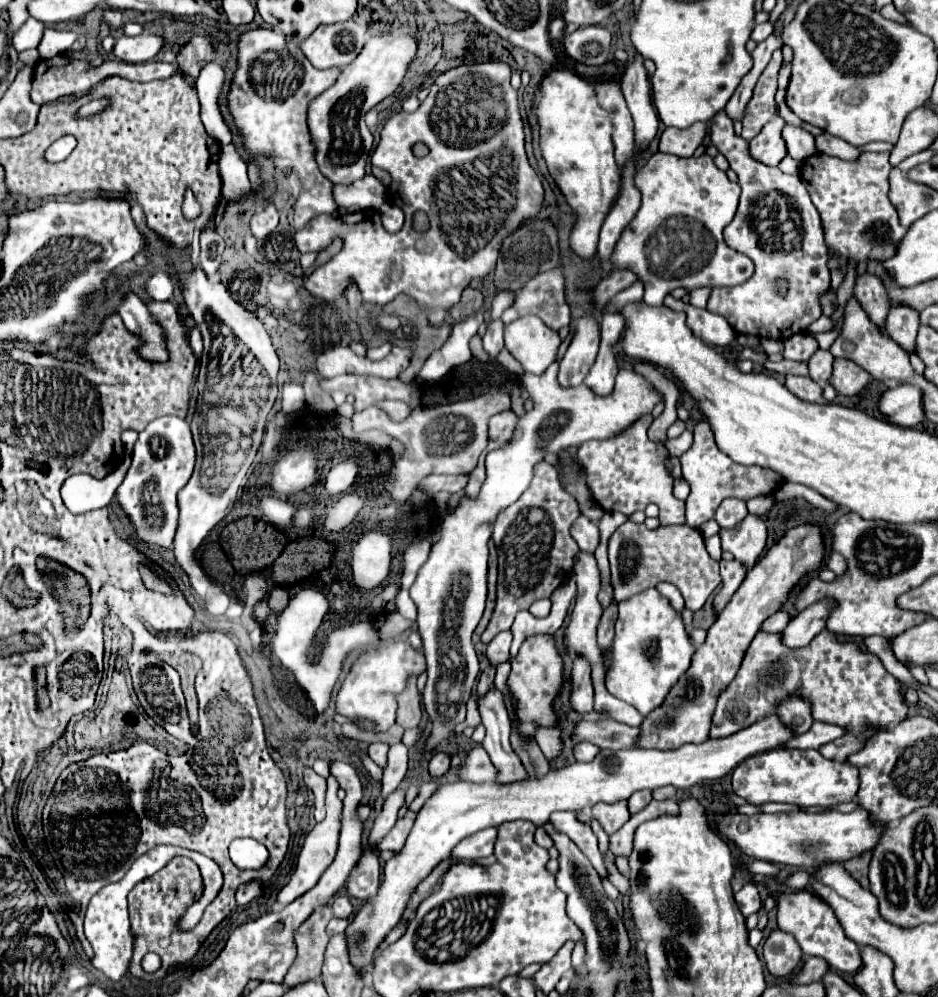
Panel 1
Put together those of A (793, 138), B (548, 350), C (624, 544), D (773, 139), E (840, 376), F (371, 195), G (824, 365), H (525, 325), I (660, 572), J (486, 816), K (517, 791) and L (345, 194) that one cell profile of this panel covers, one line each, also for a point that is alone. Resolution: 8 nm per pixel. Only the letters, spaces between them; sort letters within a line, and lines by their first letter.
A
B H
C I
D
E
F L
G
J K

